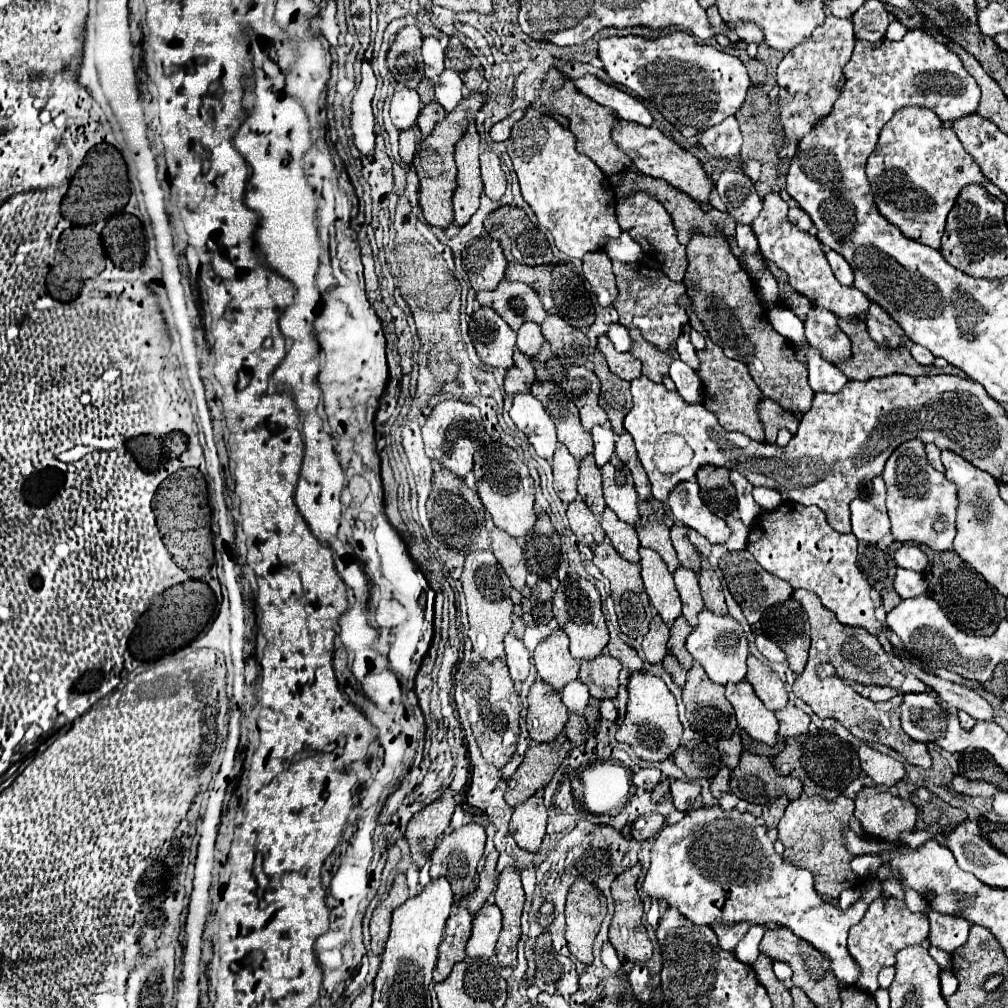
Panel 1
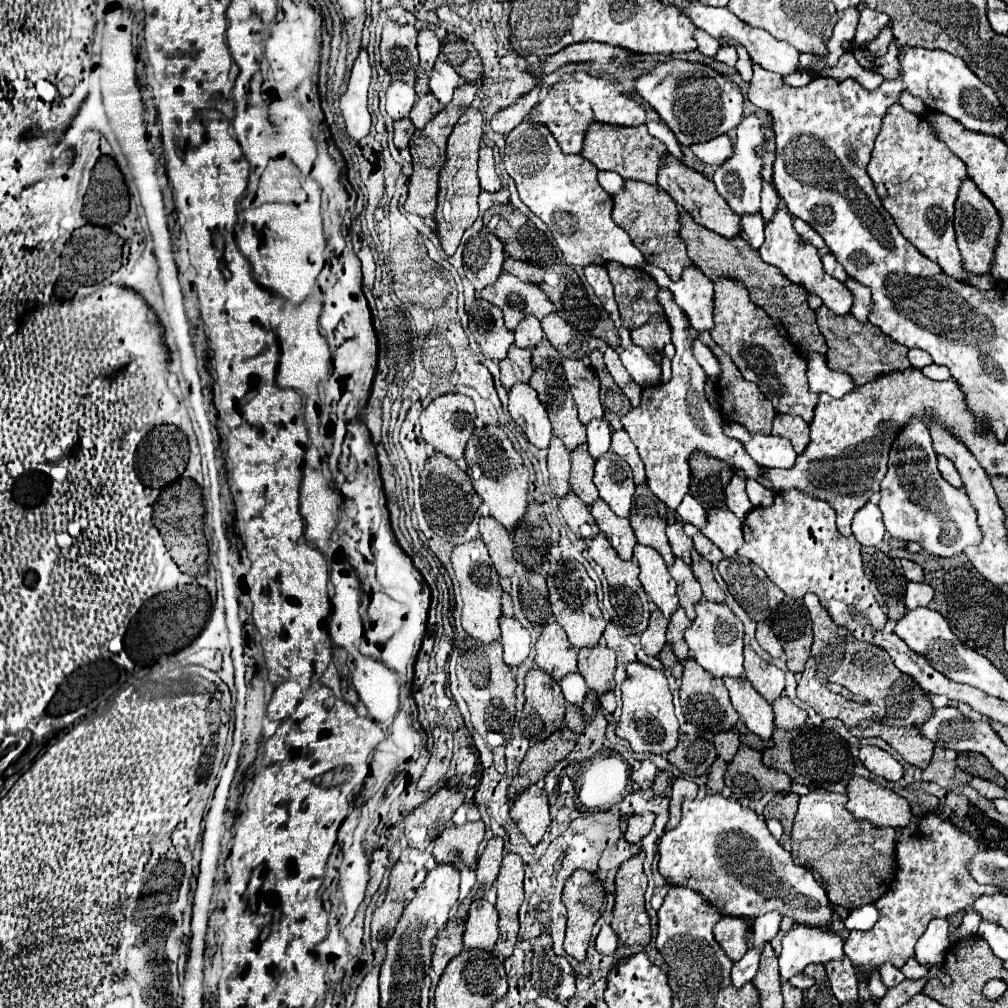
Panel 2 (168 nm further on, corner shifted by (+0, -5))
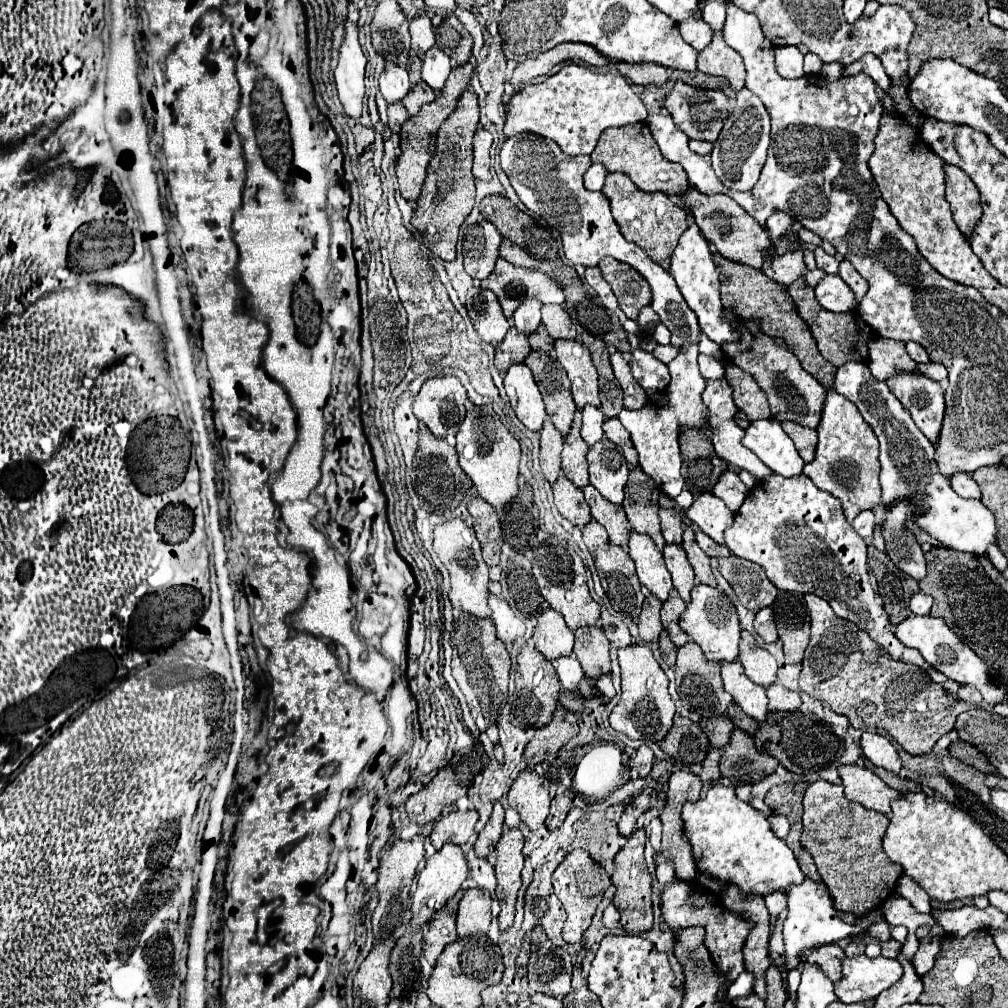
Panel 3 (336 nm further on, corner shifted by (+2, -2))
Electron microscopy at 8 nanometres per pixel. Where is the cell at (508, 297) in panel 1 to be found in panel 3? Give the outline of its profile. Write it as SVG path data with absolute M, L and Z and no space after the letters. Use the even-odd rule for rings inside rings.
M504 258L496 260L496 268L482 280L482 288L488 288L498 296L506 318L512 318L514 310L524 300L540 300L544 304L564 304L566 300L560 284L552 276L514 266Z

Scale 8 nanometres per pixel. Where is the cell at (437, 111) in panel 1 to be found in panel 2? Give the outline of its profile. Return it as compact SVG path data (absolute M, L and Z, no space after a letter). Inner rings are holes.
M428 93L416 101L416 107L412 107L412 111L410 111L410 119L416 129L422 129L442 109L444 107L438 103L438 99L432 93Z

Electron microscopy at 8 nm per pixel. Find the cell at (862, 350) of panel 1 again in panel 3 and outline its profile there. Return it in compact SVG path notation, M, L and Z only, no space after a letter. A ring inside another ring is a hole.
M802 278L796 280L794 284L790 284L788 288L788 296L792 296L792 302L796 306L796 312L800 314L800 318L806 322L806 326L810 328L816 344L818 344L818 352L832 362L834 366L842 366L850 360L858 360L858 362L868 362L868 340L876 338L876 334L868 328L868 324L858 316L856 310L846 312L846 314L834 314L834 312L826 312L816 296L814 296L814 288L808 286Z

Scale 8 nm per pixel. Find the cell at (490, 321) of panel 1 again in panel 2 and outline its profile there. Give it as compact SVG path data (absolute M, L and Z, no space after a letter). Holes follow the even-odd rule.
M476 299L468 309L470 331L486 359L502 361L508 355L508 347L514 343L514 333L506 329L502 311L484 299Z

